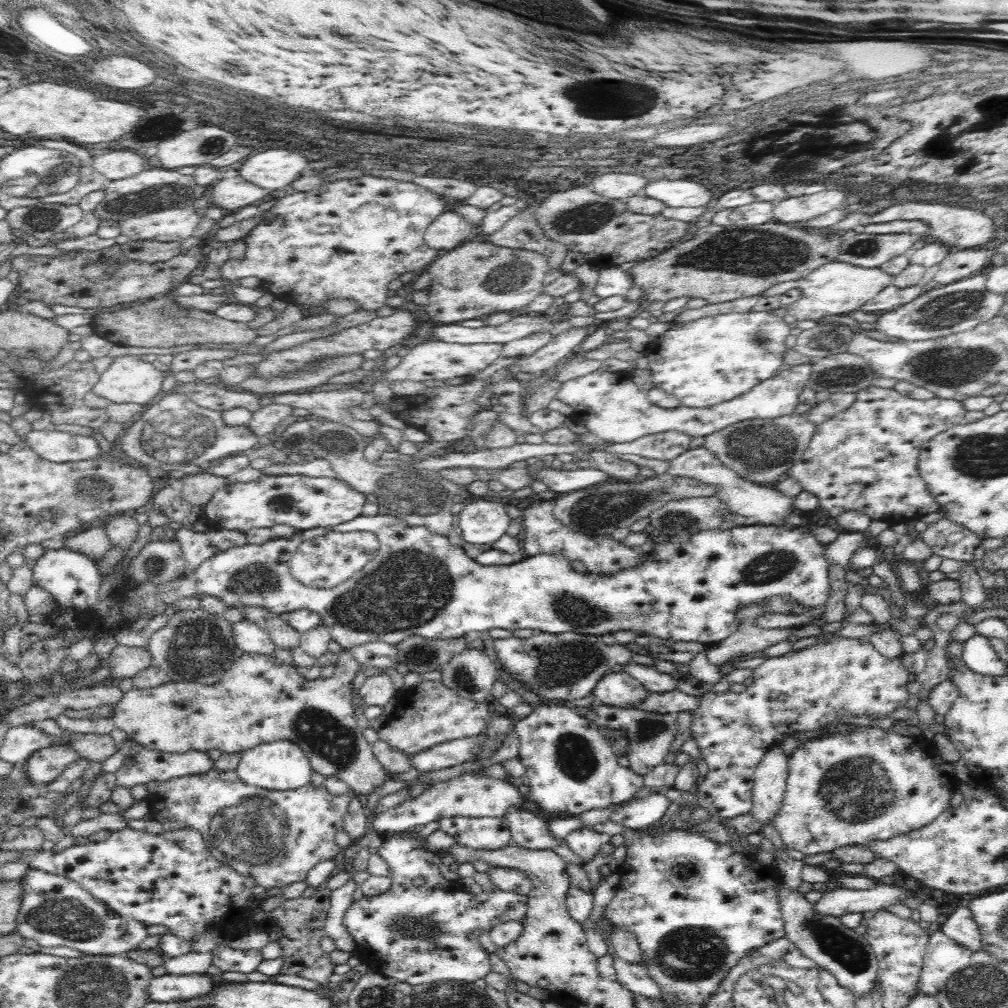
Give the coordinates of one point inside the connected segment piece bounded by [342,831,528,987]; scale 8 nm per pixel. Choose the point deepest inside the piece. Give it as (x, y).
(424, 934)

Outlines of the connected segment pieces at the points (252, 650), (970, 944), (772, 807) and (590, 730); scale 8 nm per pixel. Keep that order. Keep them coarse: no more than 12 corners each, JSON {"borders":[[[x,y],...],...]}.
{"borders":[[[248,619],[232,624],[239,653],[272,655],[271,636]],[[958,905],[941,931],[973,952],[981,934],[970,912]],[[773,746],[755,771],[758,822],[772,822],[784,798],[788,758]],[[540,703],[516,719],[530,799],[573,817],[632,799],[642,777],[599,727]]]}

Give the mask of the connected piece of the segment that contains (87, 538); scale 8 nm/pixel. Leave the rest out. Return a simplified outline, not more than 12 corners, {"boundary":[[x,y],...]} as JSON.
{"boundary":[[102,527],[65,538],[96,562],[112,547]]}

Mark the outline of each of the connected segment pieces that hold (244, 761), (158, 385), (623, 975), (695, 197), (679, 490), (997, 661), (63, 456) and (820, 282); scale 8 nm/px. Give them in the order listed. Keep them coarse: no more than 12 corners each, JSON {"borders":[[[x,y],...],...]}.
{"borders":[[[278,740],[243,751],[244,784],[290,791],[311,783],[297,744]],[[121,355],[94,384],[111,403],[143,408],[163,388],[164,373]],[[614,957],[615,978],[642,998],[662,991],[641,964]],[[652,180],[644,194],[672,208],[712,198],[690,180]],[[667,472],[556,498],[572,532],[611,534],[715,486]],[[988,637],[965,641],[962,661],[976,674],[1002,676],[1006,664]],[[32,429],[24,439],[56,464],[99,458],[91,432]],[[846,262],[820,266],[762,296],[799,288],[798,321],[859,311],[893,278]]]}

